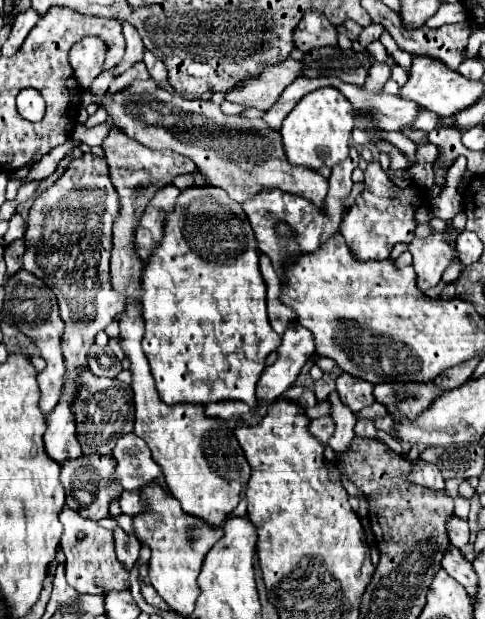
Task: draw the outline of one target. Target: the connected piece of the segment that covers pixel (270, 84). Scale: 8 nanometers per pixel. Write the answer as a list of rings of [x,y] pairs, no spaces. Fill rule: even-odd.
[[[289,58],[281,64],[265,68],[255,78],[247,78],[243,82],[243,88],[235,88],[227,92],[227,100],[245,104],[249,108],[269,110],[271,106],[275,106],[283,90],[301,74],[303,74],[303,62]]]

